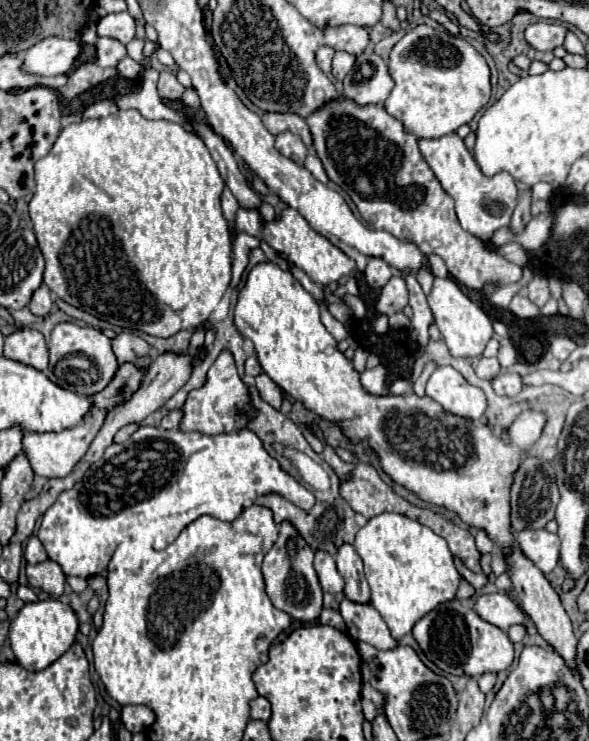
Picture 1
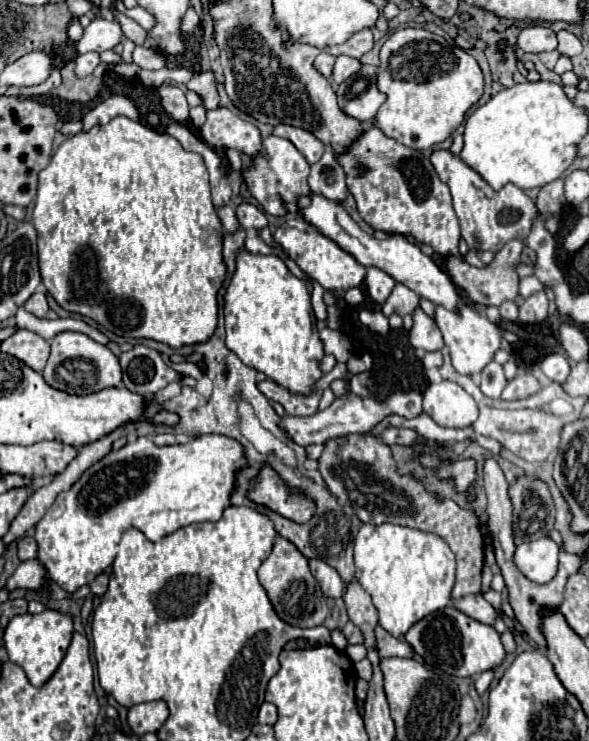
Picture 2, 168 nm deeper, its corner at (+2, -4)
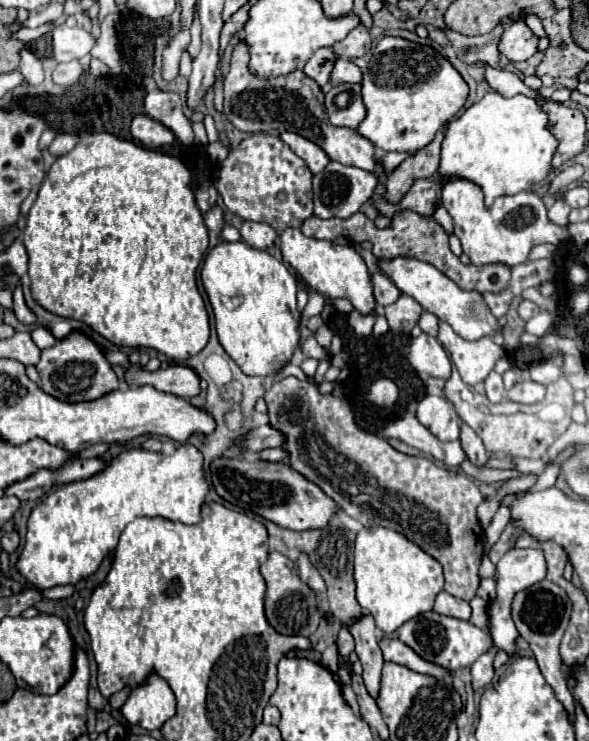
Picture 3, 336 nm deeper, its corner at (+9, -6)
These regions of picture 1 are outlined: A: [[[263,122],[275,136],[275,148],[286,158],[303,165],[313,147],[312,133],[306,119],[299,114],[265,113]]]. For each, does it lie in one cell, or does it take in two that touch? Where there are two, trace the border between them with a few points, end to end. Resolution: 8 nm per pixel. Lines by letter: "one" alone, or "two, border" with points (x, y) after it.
A: two, border (275, 137), (279, 133), (289, 130), (310, 148)

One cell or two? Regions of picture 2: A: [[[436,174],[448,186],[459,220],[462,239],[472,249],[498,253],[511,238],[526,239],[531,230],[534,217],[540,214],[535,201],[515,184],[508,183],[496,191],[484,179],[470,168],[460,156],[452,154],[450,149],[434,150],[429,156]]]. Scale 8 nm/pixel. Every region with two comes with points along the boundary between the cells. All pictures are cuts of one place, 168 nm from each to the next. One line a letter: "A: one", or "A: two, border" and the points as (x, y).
A: one

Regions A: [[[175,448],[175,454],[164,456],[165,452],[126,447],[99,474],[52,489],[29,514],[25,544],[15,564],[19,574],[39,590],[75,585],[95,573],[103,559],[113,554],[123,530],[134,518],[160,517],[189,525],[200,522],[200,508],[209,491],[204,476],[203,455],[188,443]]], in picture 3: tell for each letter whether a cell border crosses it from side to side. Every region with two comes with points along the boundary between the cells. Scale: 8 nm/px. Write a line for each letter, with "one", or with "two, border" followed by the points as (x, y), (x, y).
A: one

